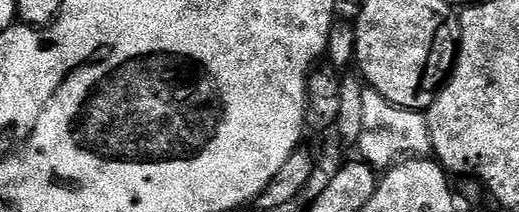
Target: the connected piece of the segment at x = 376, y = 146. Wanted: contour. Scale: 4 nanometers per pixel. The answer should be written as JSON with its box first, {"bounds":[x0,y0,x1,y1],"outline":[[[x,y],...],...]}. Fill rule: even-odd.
{"bounds":[357,87,433,170],"outline":[[[370,87],[363,92],[363,130],[357,146],[361,150],[360,159],[375,170],[388,170],[406,158],[428,157],[433,150],[425,112],[397,108]]]}

